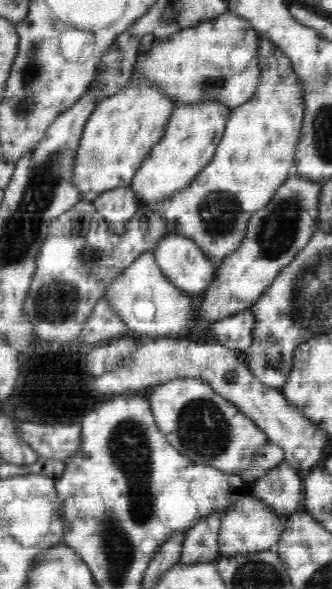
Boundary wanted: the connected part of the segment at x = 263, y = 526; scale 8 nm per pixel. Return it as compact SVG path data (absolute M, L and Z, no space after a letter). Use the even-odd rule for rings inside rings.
M246 492L233 506L221 513L221 528L218 534L219 554L232 557L244 553L256 553L274 549L285 528L283 519L276 516L262 500Z

